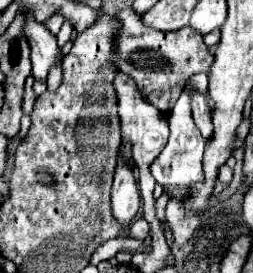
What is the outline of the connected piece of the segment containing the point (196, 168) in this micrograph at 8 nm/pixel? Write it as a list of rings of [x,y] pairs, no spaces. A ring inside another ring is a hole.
[[[184,89],[174,108],[169,114],[170,138],[160,156],[152,162],[150,172],[156,178],[160,186],[188,186],[194,182],[200,182],[202,176],[202,152],[204,152],[204,138],[200,136],[200,130],[196,128],[192,117],[189,89]],[[184,122],[184,124],[182,124]],[[190,122],[190,124],[188,124]],[[184,126],[184,128],[180,128]]]

